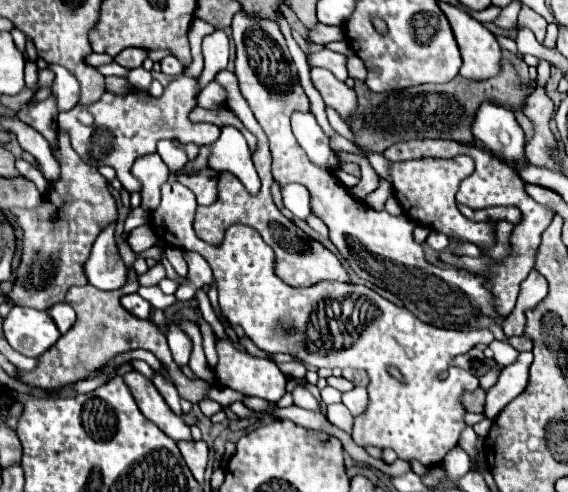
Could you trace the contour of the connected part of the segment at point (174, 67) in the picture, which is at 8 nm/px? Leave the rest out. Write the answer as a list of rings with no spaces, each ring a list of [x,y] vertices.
[[[167,56],[167,58],[161,60],[161,70],[167,76],[179,76],[179,74],[183,74],[185,68],[183,68],[183,64],[175,56]]]

